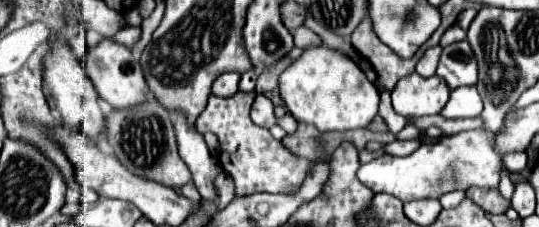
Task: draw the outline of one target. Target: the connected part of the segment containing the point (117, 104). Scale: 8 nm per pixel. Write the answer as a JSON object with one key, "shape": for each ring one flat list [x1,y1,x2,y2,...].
{"shape":[[103,39,93,51,87,53,83,63,85,63,85,71,87,71,89,79,93,81,99,97,105,99,113,109,131,109,131,107,147,101,149,87,145,83,141,65,137,59,133,59,131,51,125,45]]}

